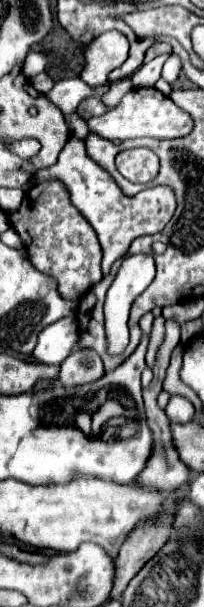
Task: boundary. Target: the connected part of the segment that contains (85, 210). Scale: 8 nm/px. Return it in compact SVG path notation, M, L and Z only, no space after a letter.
M70 137L66 147L60 151L60 159L54 167L38 171L38 181L46 179L62 179L66 189L70 191L72 203L78 207L78 211L88 219L88 223L94 227L98 241L104 251L102 259L102 273L108 275L112 263L120 257L124 257L130 249L130 243L140 235L158 233L166 227L166 223L172 219L176 209L176 197L170 187L148 187L140 191L136 197L128 197L120 191L116 181L98 165L94 163L84 147L84 141L78 137Z

